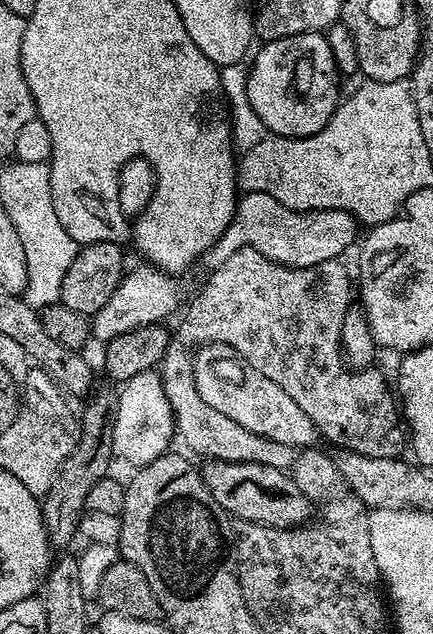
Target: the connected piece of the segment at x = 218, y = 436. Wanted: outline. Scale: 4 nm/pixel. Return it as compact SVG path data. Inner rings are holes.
M179 322L174 326L171 334L171 341L167 345L167 349L175 349L175 353L179 353L179 357L171 357L170 351L167 350L163 360L160 361L159 374L162 379L163 390L166 398L169 399L171 411L175 417L178 436L183 437L191 450L207 459L259 462L262 465L286 470L295 458L293 449L281 449L279 445L257 441L255 433L245 431L245 427L234 422L229 415L214 410L197 393L188 349L198 348L202 344L201 340L191 337L191 333L183 333L183 327ZM187 337L191 337L191 341L187 341Z

